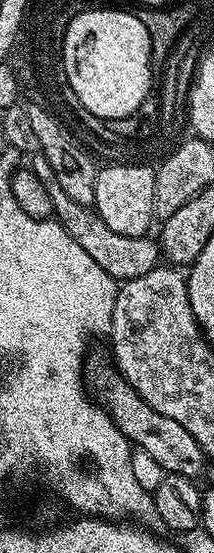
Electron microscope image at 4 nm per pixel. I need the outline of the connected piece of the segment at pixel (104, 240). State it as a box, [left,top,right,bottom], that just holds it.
[31,154,163,281]

